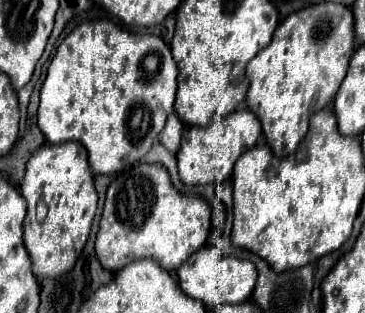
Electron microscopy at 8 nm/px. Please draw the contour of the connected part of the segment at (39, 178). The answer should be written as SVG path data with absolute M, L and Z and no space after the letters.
M79 141L41 145L27 161L21 195L29 205L23 223L23 239L33 261L35 277L55 279L71 271L87 243L97 211L97 191L87 161L87 149Z

